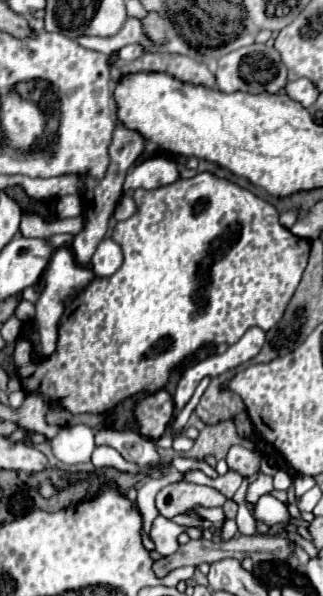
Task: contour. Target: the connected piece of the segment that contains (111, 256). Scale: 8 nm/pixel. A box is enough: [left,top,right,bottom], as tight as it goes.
[90,238,124,278]

